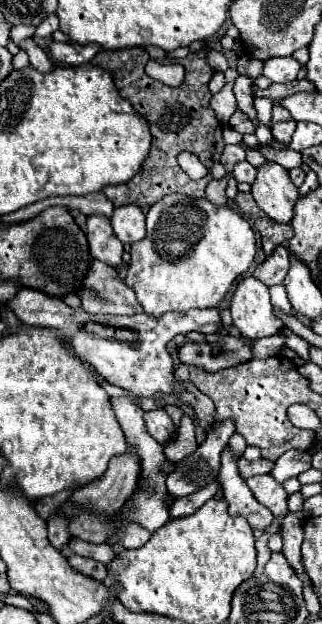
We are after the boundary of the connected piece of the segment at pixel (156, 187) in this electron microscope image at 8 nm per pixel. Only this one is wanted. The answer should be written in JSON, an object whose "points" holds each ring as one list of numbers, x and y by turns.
{"points":[[143,48,101,50,91,60,91,64,95,64,95,66,99,66,107,72,111,70,115,86,119,88,121,96,127,98,141,116,145,116,145,120,149,122,151,136,153,136,149,156,141,164,141,170,137,172,137,176,133,176,131,180,127,180,123,184,103,188,103,194,115,206,137,204,139,208,149,208,153,202,157,202,165,194,173,194,173,192,181,192,191,198,203,198,205,186,211,180,211,174,207,174,205,178,201,178,197,182,191,180,179,168,177,154,187,150,187,152,199,156,199,160,203,164,207,164,207,168,211,168,211,164,215,164,215,162,219,162,219,158,223,154,225,142,223,142,223,134,221,134,221,124,215,118,213,108,209,106,211,92,209,92,207,84,213,76,213,68,207,64,207,52,209,52,209,48,203,48,199,52,191,52,189,56,185,56,181,60,171,60,185,68,185,78,177,88,165,86,163,82,157,82,143,72,145,64,151,60,147,50,143,50]]}

